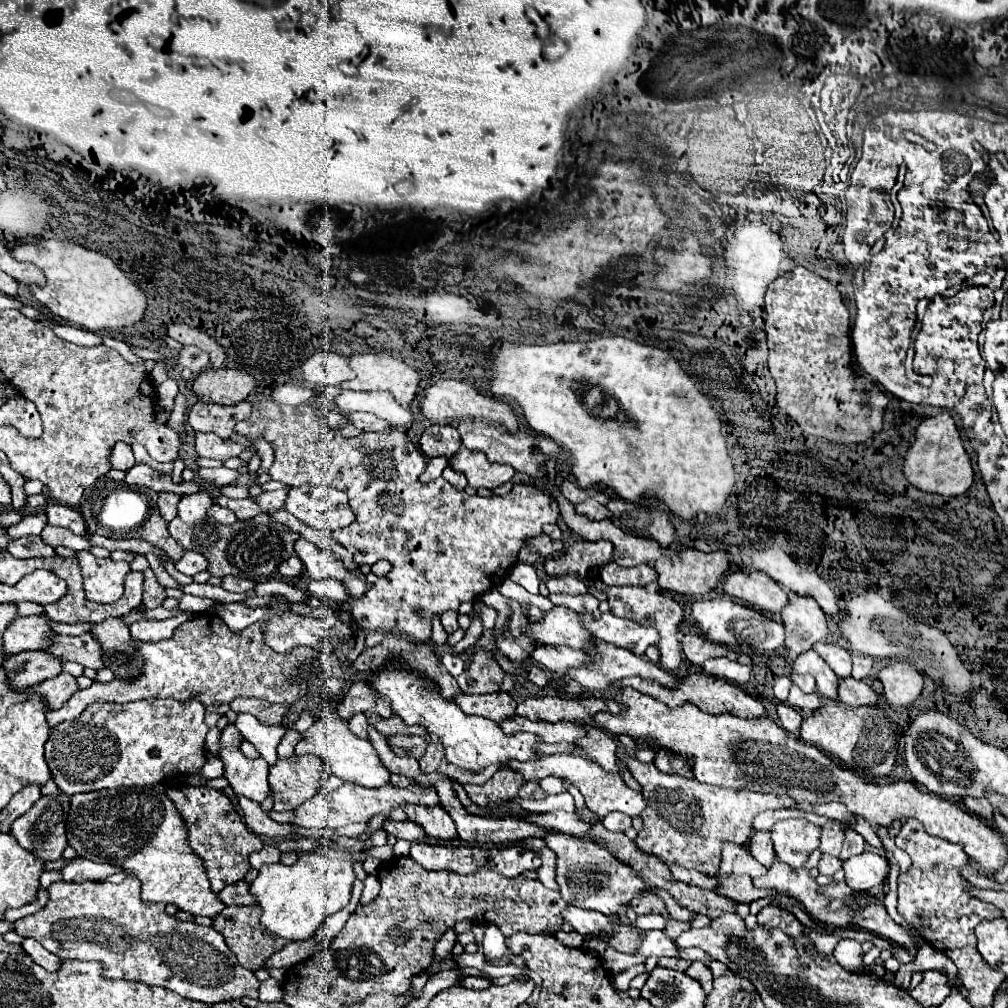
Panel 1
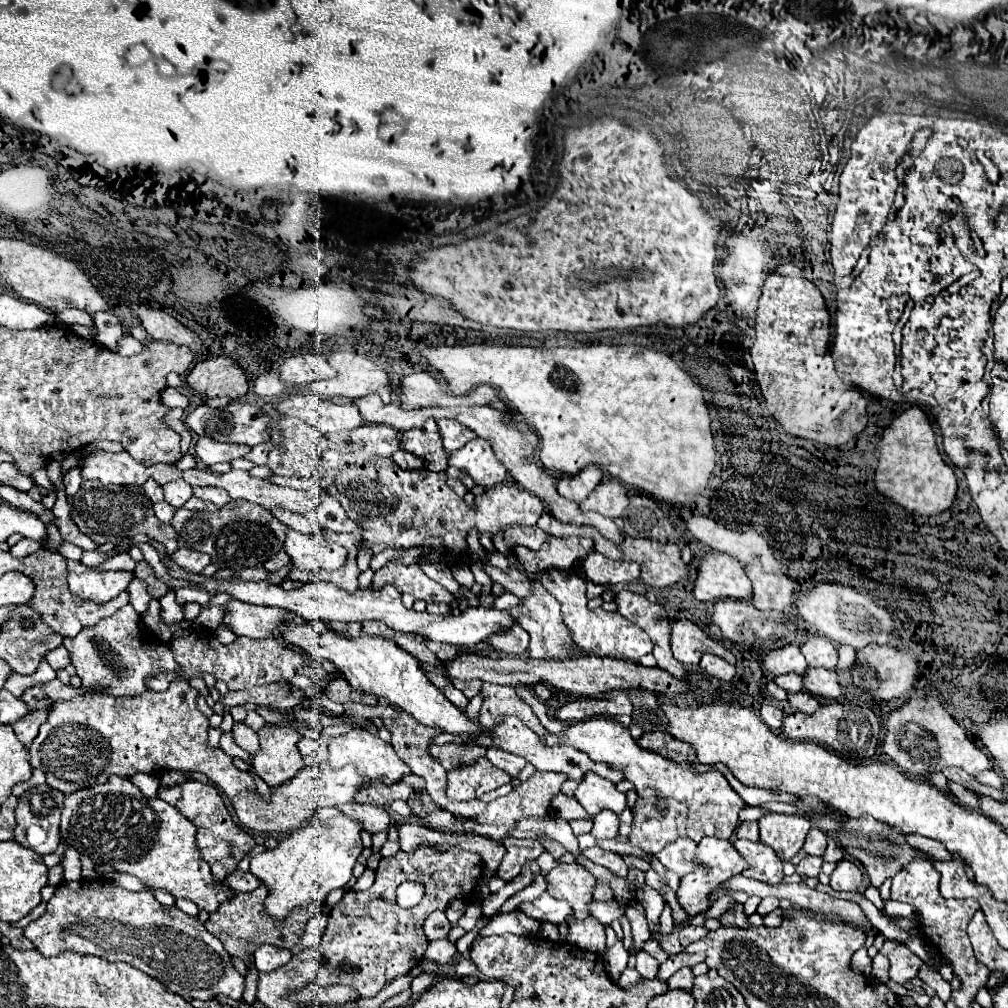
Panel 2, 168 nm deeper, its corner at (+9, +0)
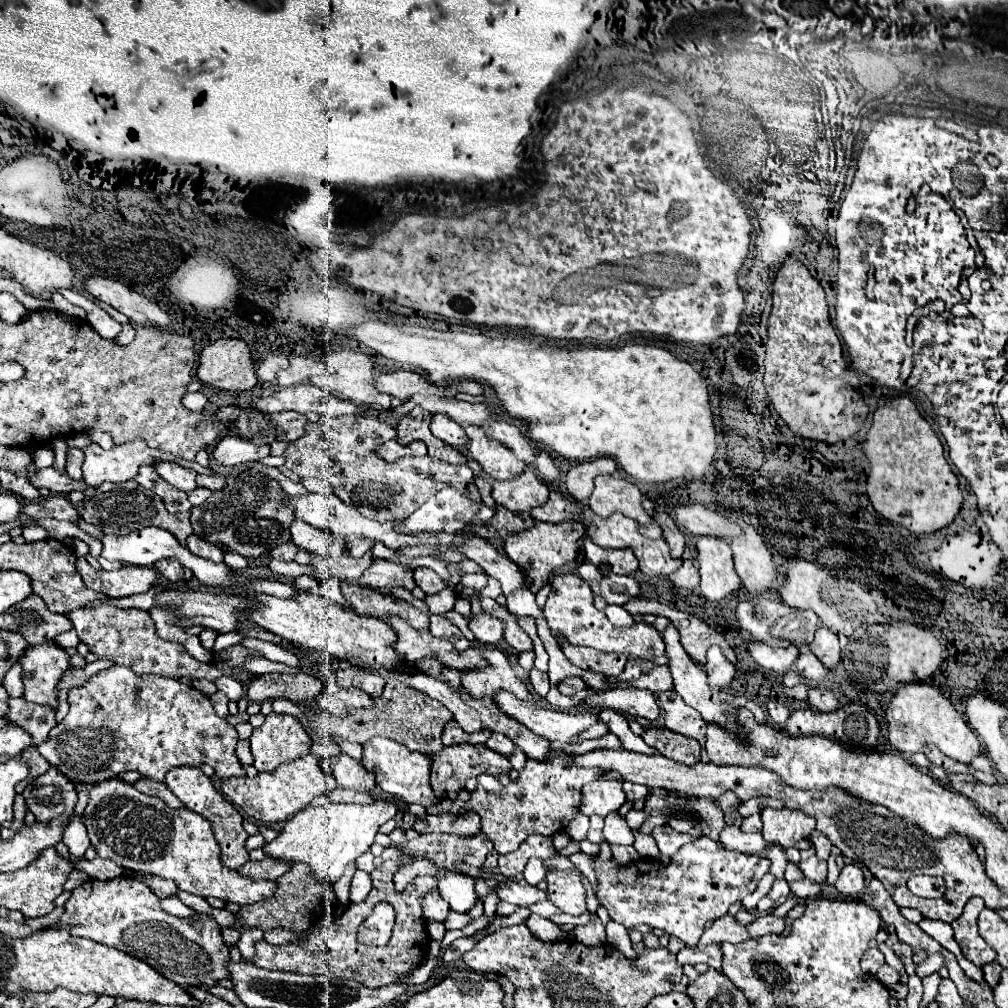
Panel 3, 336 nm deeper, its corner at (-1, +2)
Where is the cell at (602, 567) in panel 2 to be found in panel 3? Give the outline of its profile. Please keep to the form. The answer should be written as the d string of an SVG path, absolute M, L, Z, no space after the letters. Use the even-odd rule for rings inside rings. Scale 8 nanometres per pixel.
M585 538L583 548L585 548L585 554L587 554L587 560L591 560L603 572L603 576L607 576L611 572L631 576L639 570L637 558L629 548L625 548L625 550L605 550L605 548L593 544L589 538Z

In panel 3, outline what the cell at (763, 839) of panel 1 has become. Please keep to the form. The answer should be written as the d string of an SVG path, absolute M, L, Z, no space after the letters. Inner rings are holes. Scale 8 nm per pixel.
M753 814L749 818L743 818L743 824L741 824L741 830L743 832L761 832L763 828L763 822L761 822L761 816L759 814Z

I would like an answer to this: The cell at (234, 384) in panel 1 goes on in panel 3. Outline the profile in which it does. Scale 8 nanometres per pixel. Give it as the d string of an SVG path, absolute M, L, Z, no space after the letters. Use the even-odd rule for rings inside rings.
M221 338L207 346L199 356L197 378L219 390L253 390L257 376L253 372L249 346L243 340L233 338Z

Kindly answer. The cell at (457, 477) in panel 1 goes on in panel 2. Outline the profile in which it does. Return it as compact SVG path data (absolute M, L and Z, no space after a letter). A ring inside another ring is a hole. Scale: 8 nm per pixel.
M427 420L425 428L411 428L401 436L401 448L423 458L425 470L443 472L449 468L447 450L443 448L441 434L435 420Z

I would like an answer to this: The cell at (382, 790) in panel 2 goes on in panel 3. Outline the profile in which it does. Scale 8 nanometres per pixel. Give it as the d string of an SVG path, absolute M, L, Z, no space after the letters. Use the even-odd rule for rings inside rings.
M339 754L335 758L325 760L323 768L329 770L331 776L335 776L335 780L343 788L351 788L351 790L359 790L359 792L371 792L375 788L375 778L371 776L371 772L365 772L363 766L359 764L359 760L347 756L347 754Z

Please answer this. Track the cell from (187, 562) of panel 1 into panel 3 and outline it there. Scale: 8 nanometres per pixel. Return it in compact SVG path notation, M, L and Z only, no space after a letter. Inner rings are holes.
M189 536L187 538L187 550L195 556L201 556L201 558L207 558L211 562L223 562L223 550L217 548L215 544L209 544L197 536Z

